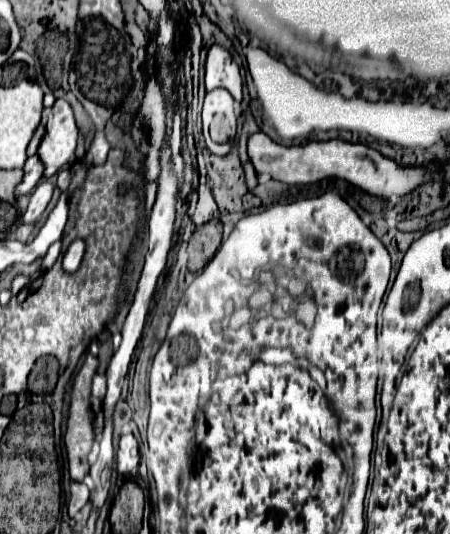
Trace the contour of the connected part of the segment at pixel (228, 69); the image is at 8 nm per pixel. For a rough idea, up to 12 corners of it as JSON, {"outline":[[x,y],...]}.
{"outline":[[211,45],[205,87],[241,101],[241,71],[227,49]]}

